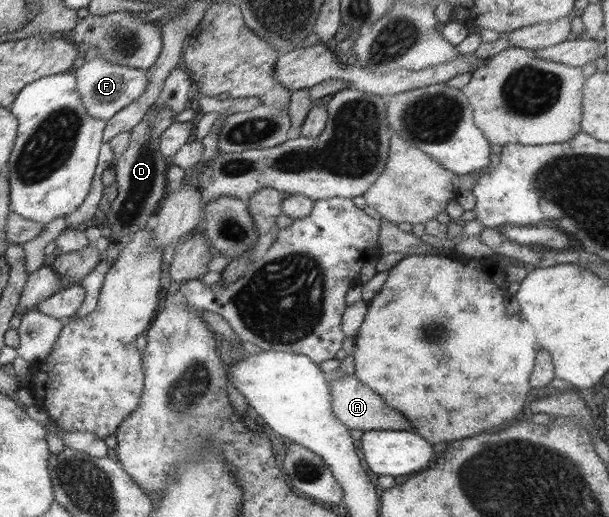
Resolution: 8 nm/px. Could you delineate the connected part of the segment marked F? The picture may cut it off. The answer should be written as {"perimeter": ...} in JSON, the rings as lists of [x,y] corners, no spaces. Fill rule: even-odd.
{"perimeter":[[[96,54],[92,60],[82,64],[75,70],[74,76],[76,76],[77,90],[86,112],[101,121],[112,118],[116,111],[140,97],[149,82],[144,70],[109,64],[102,59],[100,54]]]}

